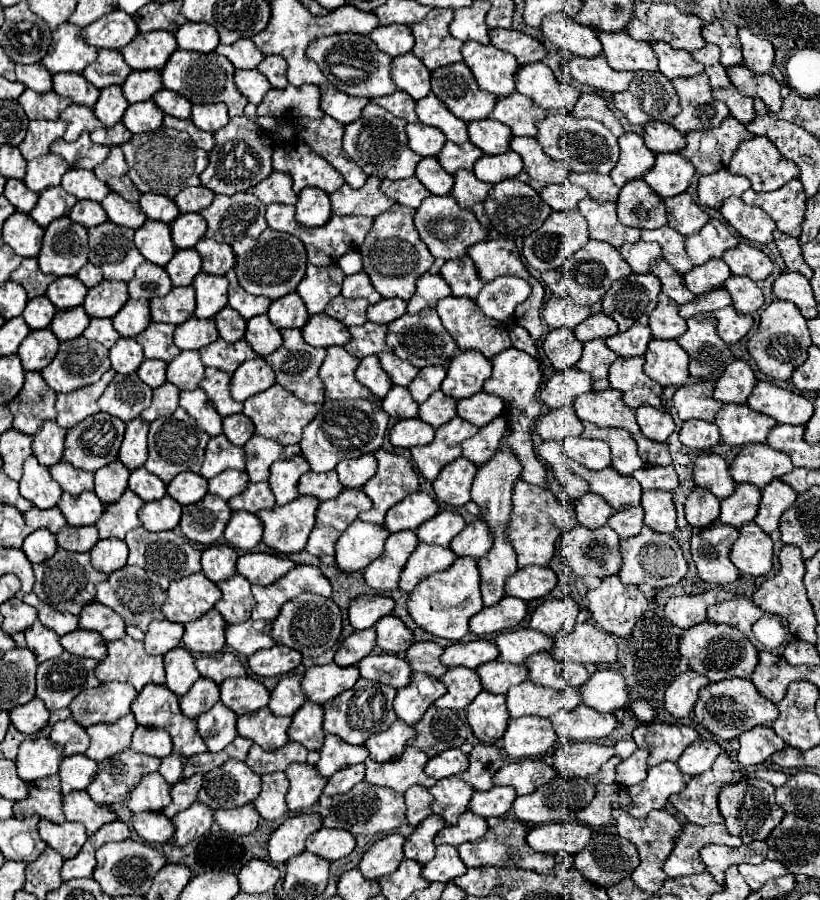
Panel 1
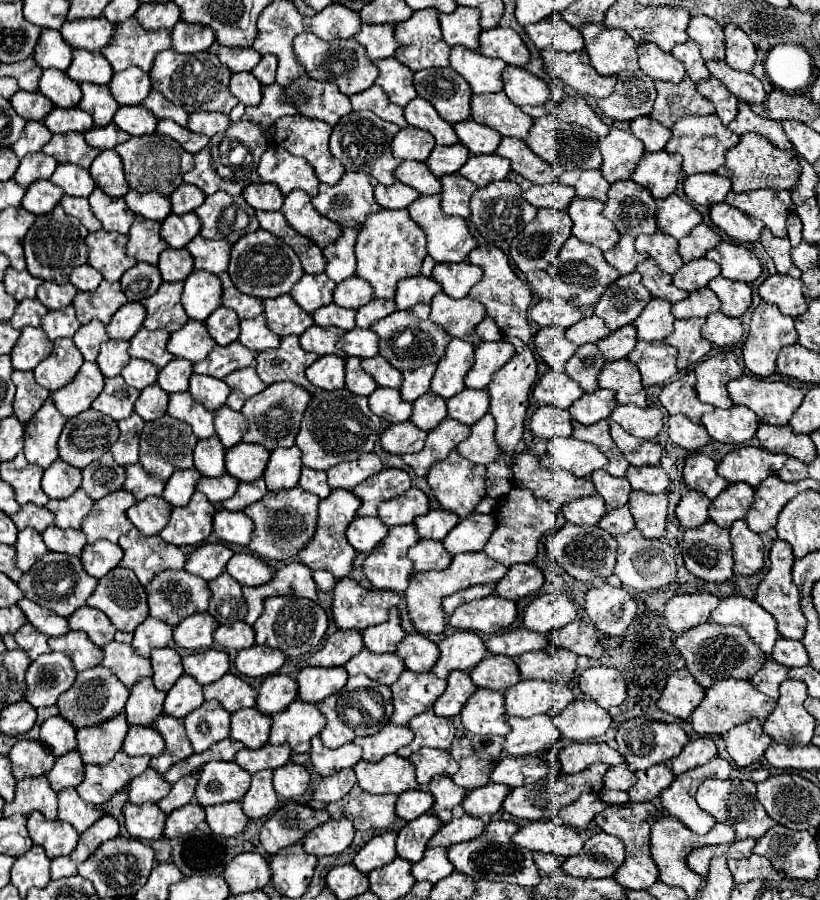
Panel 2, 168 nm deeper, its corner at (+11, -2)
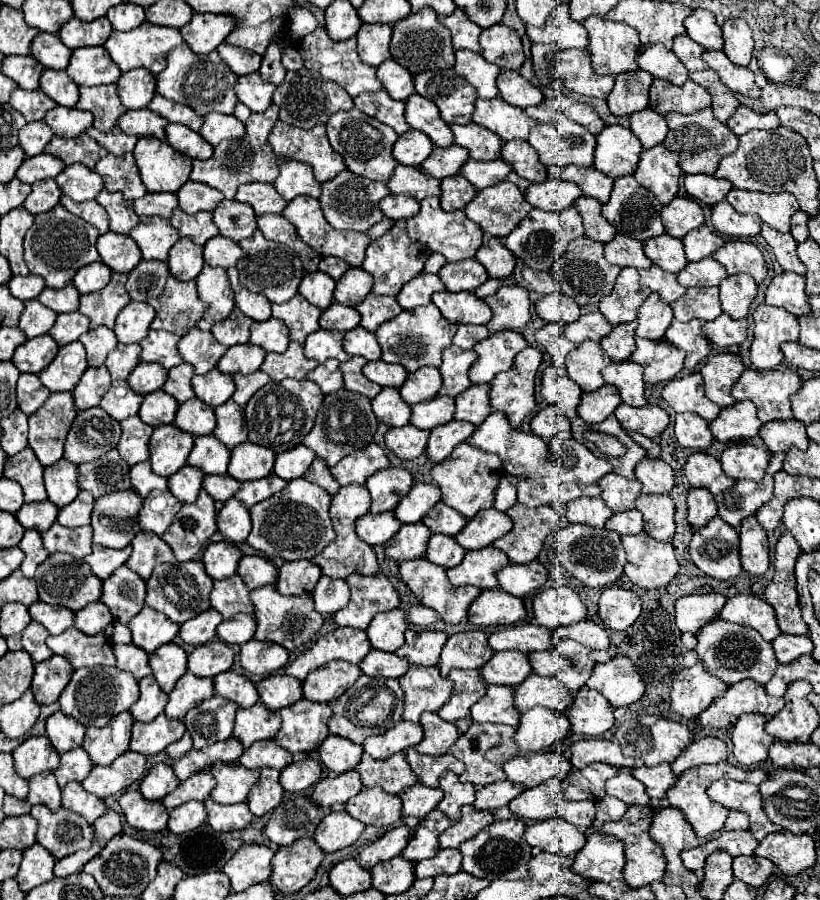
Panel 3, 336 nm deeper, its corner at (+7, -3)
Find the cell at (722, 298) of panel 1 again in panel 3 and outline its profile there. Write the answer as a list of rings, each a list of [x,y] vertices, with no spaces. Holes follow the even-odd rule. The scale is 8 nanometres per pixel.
[[[691,287],[687,289],[685,297],[671,303],[671,309],[677,321],[691,321],[691,319],[713,321],[723,313],[719,287],[707,287],[707,289]]]

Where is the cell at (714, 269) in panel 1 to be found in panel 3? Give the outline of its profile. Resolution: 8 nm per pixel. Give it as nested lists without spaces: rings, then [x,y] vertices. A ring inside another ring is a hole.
[[[713,257],[701,259],[697,263],[687,263],[687,267],[677,273],[677,281],[685,289],[689,289],[689,287],[719,285],[719,281],[723,277],[727,277],[727,271]]]

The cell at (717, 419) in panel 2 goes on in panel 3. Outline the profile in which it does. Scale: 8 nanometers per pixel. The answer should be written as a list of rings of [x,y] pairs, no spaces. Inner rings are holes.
[[[739,401],[733,407],[721,409],[719,417],[709,423],[709,429],[717,441],[737,443],[755,437],[761,425],[757,407],[751,401]]]

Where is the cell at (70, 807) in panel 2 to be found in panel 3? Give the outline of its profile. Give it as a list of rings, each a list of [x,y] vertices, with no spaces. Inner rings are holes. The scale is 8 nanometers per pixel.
[[[69,783],[65,785],[63,789],[63,807],[73,811],[73,813],[79,813],[89,825],[107,813],[107,807],[105,803],[97,797],[97,795],[91,795],[87,793],[81,783]]]

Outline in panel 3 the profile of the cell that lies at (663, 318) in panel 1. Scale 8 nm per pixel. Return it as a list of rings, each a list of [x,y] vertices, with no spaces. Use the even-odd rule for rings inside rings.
[[[649,295],[647,301],[641,305],[639,317],[637,317],[637,335],[645,337],[645,339],[663,339],[667,327],[673,321],[673,311],[667,303],[663,303],[659,299],[659,295]]]

